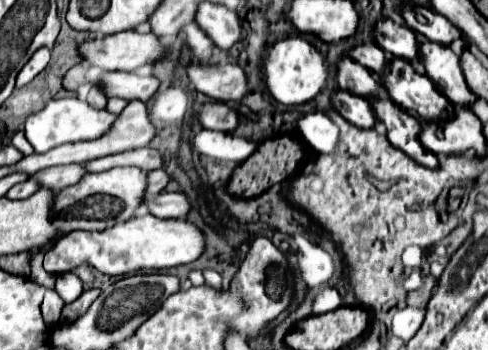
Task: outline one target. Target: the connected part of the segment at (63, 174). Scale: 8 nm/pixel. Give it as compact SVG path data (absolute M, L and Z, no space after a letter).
M67 164L67 166L53 166L47 170L39 170L35 172L35 182L41 184L41 188L49 188L49 190L63 190L75 182L79 182L81 176L85 176L87 172L83 170L81 164Z

